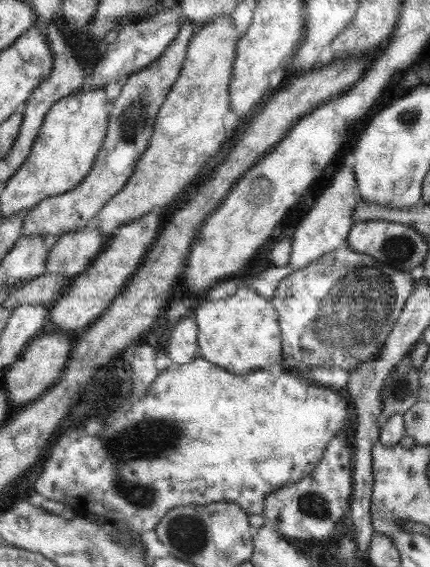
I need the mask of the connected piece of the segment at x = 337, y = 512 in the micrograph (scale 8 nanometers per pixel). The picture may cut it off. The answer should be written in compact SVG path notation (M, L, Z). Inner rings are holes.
M340 434L329 440L325 453L315 469L294 484L281 486L265 496L263 515L286 539L332 541L337 523L349 512L353 493L353 449L349 435Z

